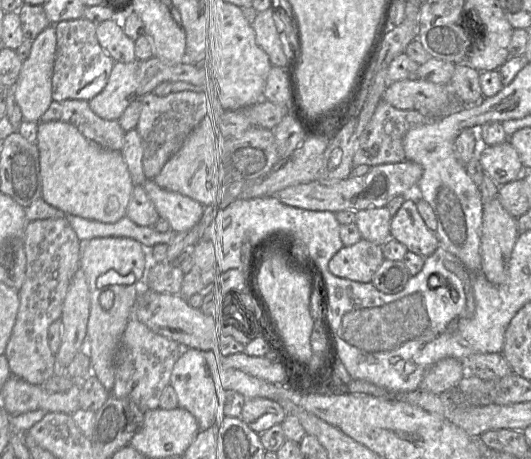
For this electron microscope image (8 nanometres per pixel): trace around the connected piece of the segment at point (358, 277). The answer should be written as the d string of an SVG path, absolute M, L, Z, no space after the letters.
M361 239L351 246L343 246L330 260L330 271L341 278L370 283L384 261L382 246Z

